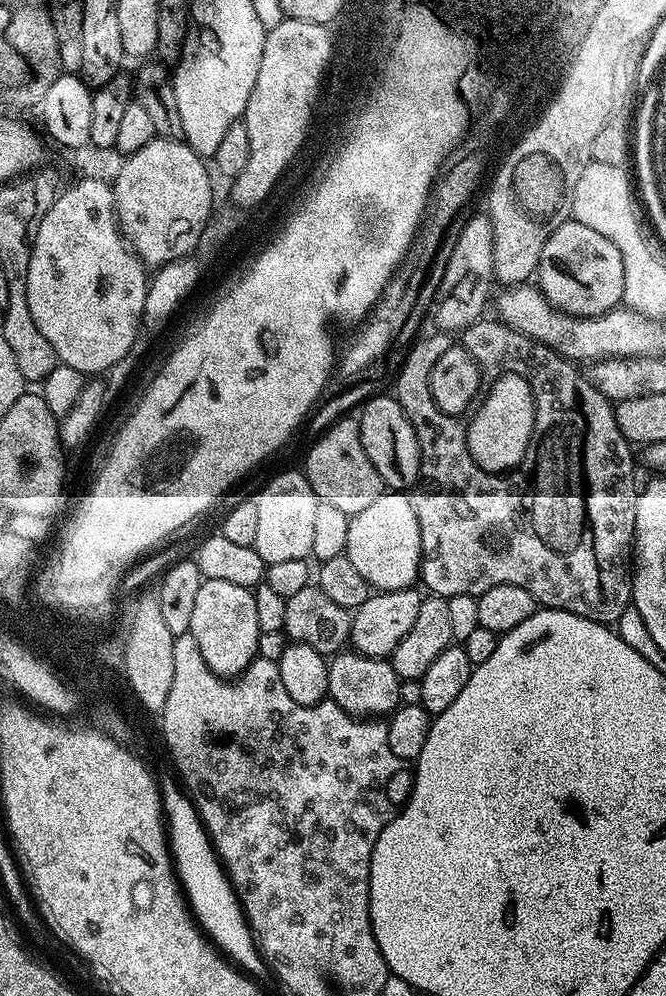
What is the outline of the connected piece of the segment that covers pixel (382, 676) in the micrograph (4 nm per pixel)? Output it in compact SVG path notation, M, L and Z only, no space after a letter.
M345 650L328 660L328 694L342 710L351 716L361 718L384 718L400 707L400 682L398 674L394 674L394 666L387 659L379 656L361 656L355 650Z

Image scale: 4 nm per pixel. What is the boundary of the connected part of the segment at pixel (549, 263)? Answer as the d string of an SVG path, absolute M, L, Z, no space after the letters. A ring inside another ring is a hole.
M568 219L550 238L540 255L538 287L552 307L568 316L601 316L612 311L624 299L624 263L618 246L598 230Z

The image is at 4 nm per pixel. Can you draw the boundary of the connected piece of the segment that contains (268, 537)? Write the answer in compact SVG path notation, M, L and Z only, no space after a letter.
M303 471L278 473L260 493L255 493L254 499L258 506L258 535L254 537L254 547L265 565L308 560L314 546L314 518L320 501Z

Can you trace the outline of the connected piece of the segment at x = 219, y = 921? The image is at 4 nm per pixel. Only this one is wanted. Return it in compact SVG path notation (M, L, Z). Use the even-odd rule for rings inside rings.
M168 780L165 784L163 781L162 807L166 813L170 855L187 903L199 927L221 949L223 955L235 961L245 973L253 977L260 976L266 972L266 961L247 923L236 892L232 890L227 872L224 871L219 856L212 847L212 841L204 828L196 805L177 781L173 780Z

